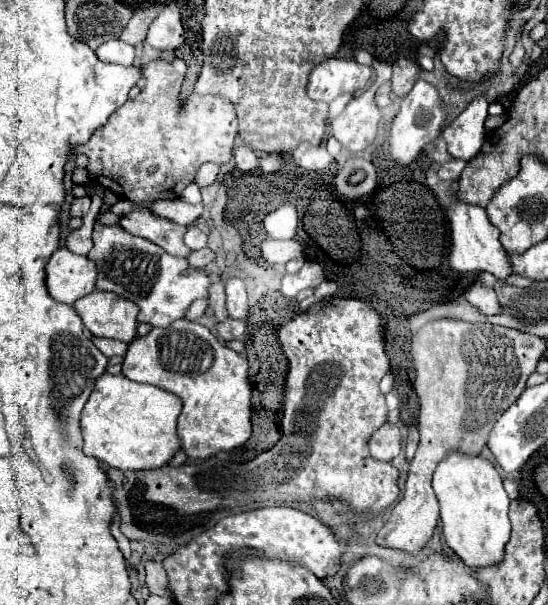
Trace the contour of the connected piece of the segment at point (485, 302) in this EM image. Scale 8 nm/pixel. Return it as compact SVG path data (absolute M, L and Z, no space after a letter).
M476 282L467 288L464 292L464 297L471 299L469 303L471 303L471 305L475 303L475 307L477 307L481 313L485 313L485 315L495 315L495 313L499 313L499 309L501 309L495 291L485 286L476 285Z

